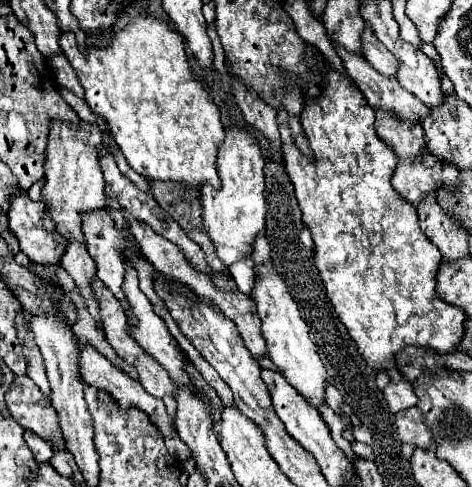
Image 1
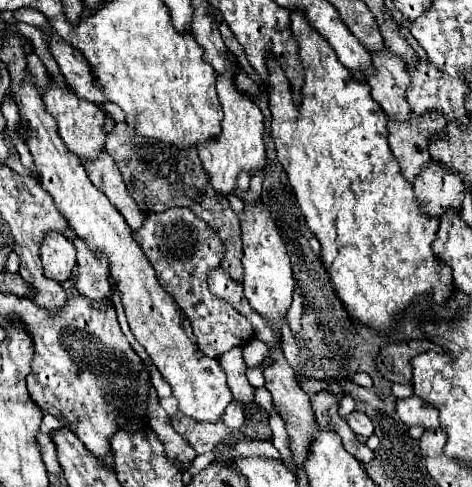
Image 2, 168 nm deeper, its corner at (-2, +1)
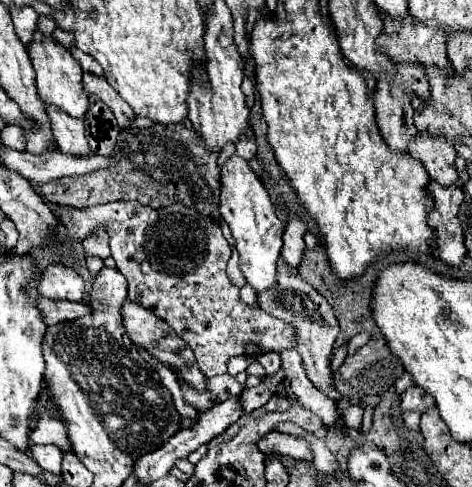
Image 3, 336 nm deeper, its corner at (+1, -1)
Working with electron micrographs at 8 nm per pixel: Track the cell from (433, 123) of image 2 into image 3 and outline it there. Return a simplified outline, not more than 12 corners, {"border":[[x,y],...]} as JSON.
{"border":[[420,65],[382,75],[374,95],[376,123],[394,153],[408,153],[418,133],[414,93],[430,103]]}

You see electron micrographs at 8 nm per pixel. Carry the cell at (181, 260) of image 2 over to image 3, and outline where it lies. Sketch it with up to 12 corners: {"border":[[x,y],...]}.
{"border":[[182,203],[56,205],[68,241],[110,235],[128,299],[204,375],[294,347],[240,301],[222,229]]}

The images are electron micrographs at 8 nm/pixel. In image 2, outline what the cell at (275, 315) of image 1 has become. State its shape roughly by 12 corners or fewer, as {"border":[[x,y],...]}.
{"border":[[263,201],[243,203],[243,289],[281,331],[295,289]]}

